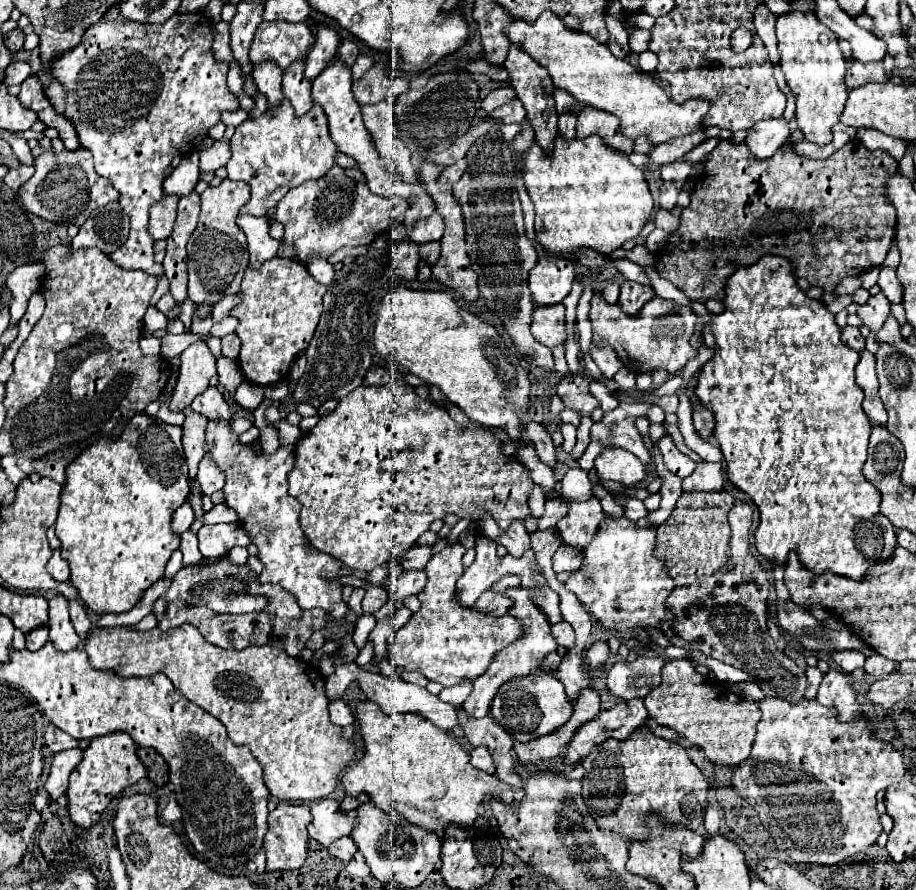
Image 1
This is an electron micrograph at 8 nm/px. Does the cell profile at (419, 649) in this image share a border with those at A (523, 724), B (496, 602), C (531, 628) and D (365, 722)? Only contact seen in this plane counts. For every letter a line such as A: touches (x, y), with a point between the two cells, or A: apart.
A: apart
B: touches (487, 614)
C: touches (506, 645)
D: apart

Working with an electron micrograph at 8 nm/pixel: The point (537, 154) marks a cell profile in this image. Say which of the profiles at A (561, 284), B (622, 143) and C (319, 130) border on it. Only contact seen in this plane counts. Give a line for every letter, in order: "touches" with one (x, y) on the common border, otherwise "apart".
A: touches (557, 253)
B: touches (604, 142)
C: apart

